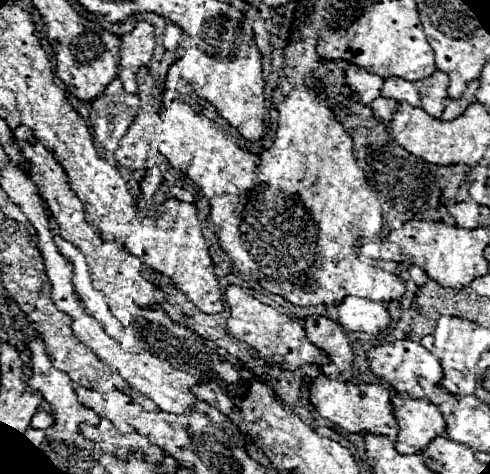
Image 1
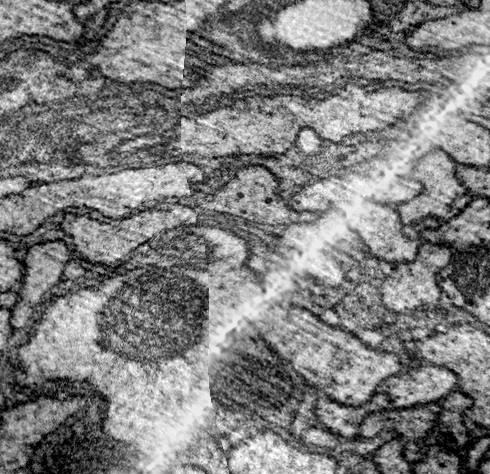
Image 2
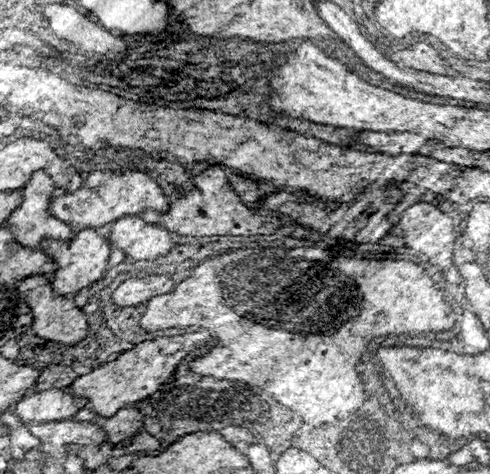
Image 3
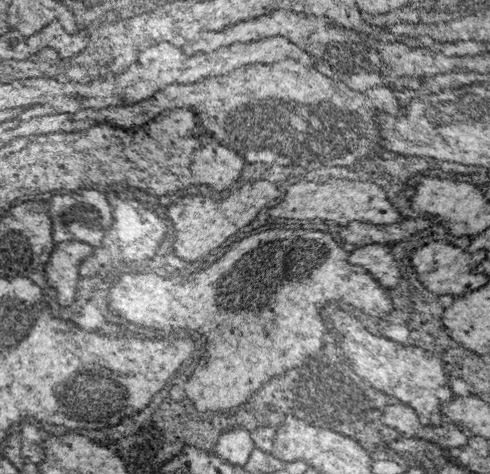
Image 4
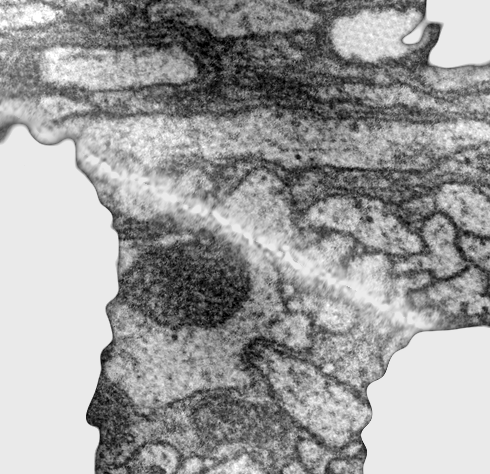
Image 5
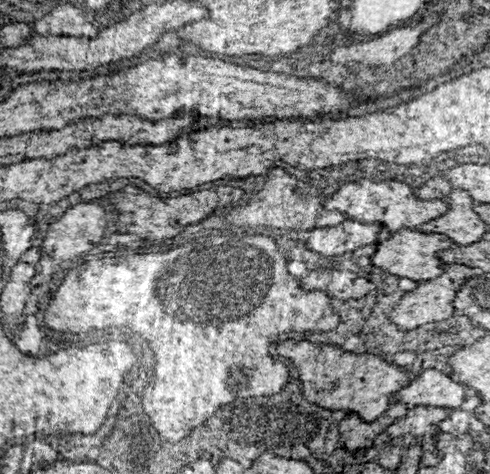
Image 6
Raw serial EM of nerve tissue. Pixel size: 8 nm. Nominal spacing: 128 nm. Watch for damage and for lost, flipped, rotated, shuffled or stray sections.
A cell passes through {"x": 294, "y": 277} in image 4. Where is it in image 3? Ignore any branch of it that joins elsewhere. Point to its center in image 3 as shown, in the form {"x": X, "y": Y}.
{"x": 302, "y": 316}

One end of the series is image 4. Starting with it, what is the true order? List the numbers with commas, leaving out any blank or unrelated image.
4, 1, 6, 3, 5, 2

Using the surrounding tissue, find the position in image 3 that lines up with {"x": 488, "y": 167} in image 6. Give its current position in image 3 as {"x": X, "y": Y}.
{"x": 4, "y": 149}

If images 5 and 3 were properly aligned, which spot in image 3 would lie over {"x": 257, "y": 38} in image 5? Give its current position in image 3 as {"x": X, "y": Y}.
{"x": 258, "y": 43}

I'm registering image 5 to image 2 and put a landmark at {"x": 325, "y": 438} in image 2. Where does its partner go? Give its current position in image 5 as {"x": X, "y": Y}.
{"x": 288, "y": 473}

